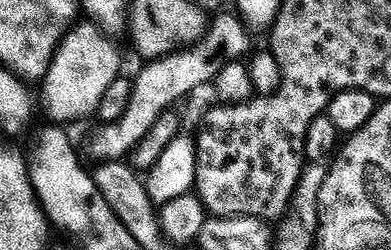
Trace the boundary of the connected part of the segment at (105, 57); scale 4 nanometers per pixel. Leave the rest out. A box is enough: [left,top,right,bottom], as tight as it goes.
[43,23,122,122]

